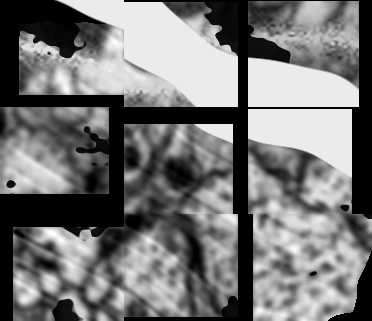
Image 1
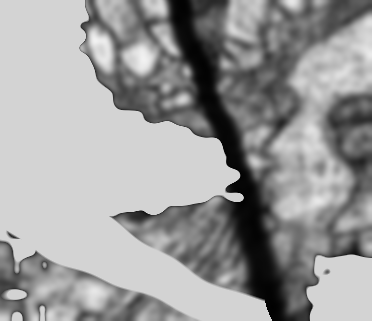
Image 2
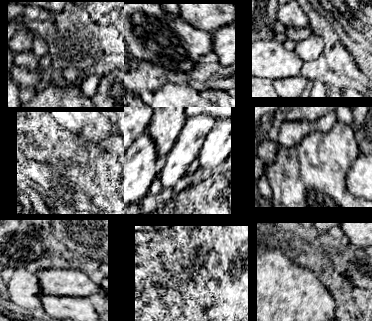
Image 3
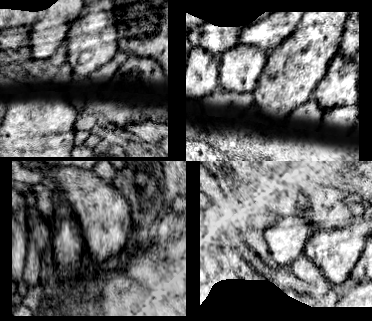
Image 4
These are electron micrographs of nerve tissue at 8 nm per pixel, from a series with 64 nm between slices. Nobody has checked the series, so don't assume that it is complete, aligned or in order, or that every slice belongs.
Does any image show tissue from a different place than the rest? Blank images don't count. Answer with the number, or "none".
1

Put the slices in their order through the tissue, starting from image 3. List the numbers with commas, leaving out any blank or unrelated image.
3, 2, 4

